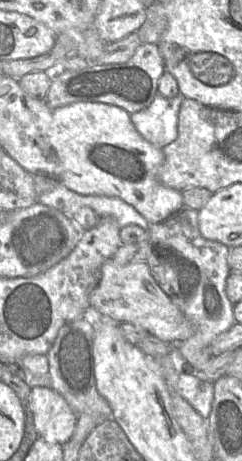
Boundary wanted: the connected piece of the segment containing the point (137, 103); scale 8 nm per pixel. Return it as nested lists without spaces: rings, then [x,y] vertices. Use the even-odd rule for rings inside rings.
[[[142,43],[127,62],[91,64],[82,70],[66,70],[54,75],[45,101],[52,109],[78,102],[106,103],[132,114],[152,103],[158,93],[159,78],[164,72],[164,61],[158,45]]]

